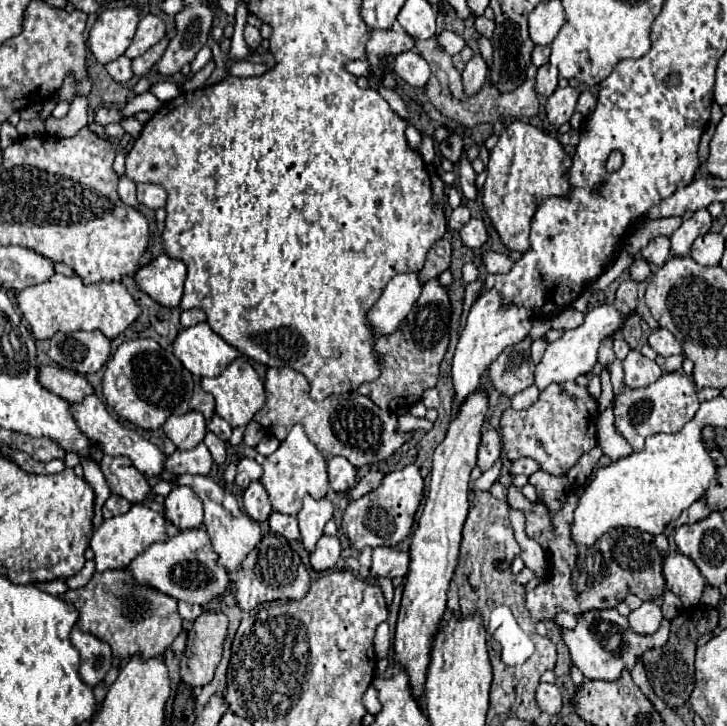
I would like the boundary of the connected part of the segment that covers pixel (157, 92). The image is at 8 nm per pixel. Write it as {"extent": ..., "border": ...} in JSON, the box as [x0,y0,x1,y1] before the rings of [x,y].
{"extent":[151,81,179,103],"border":[[[159,81],[157,85],[151,87],[151,91],[161,103],[167,103],[171,97],[175,99],[175,95],[179,95],[179,87],[175,83],[169,83],[169,81]]]}

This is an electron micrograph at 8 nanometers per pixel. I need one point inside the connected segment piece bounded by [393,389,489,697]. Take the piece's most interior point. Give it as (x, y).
(434, 551)

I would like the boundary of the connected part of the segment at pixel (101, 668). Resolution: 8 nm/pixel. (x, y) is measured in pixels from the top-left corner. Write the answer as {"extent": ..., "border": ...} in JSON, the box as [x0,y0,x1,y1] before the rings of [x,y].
{"extent":[71,627,113,687],"border":[[[77,627],[71,631],[71,643],[81,653],[81,667],[79,667],[81,679],[89,687],[95,687],[97,683],[103,681],[103,677],[111,669],[113,655],[109,645],[91,633],[79,631]]]}

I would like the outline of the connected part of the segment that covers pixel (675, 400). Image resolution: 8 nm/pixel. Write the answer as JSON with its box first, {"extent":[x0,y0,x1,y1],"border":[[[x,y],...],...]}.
{"extent":[611,361,699,451],"border":[[[615,361],[611,365],[611,383],[613,383],[613,393],[615,393],[615,429],[627,443],[633,447],[633,451],[641,451],[645,445],[645,439],[655,433],[675,433],[683,429],[687,421],[695,417],[695,411],[699,409],[697,401],[697,391],[695,383],[691,377],[687,377],[681,371],[675,373],[663,373],[655,383],[639,389],[631,389],[623,383],[623,367],[621,361]]]}

